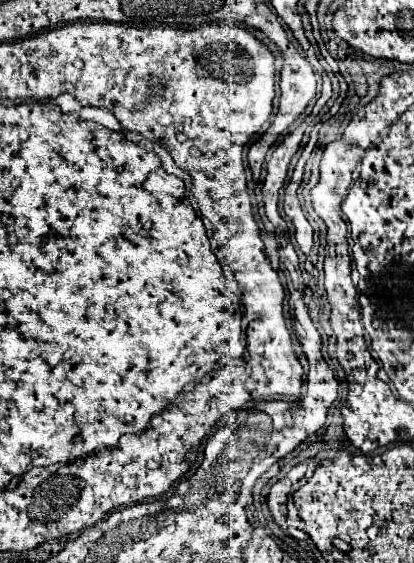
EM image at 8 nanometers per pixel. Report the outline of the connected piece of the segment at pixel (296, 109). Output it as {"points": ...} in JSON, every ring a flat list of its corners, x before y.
{"points":[[280,50,282,56,284,56,284,66,280,70,280,106,278,106,278,114,276,118,272,120,270,128,262,134,262,140,252,144,250,152,248,152,248,162,250,162,250,170,252,170,252,178,258,180,260,178,260,170,262,170,262,162,264,162,264,156,268,152,268,148,278,140,280,134,284,134,290,124,306,110,308,102,314,98,314,92,316,92,316,78,314,78,314,70,310,66,310,62,303,58,301,54,296,50]]}

